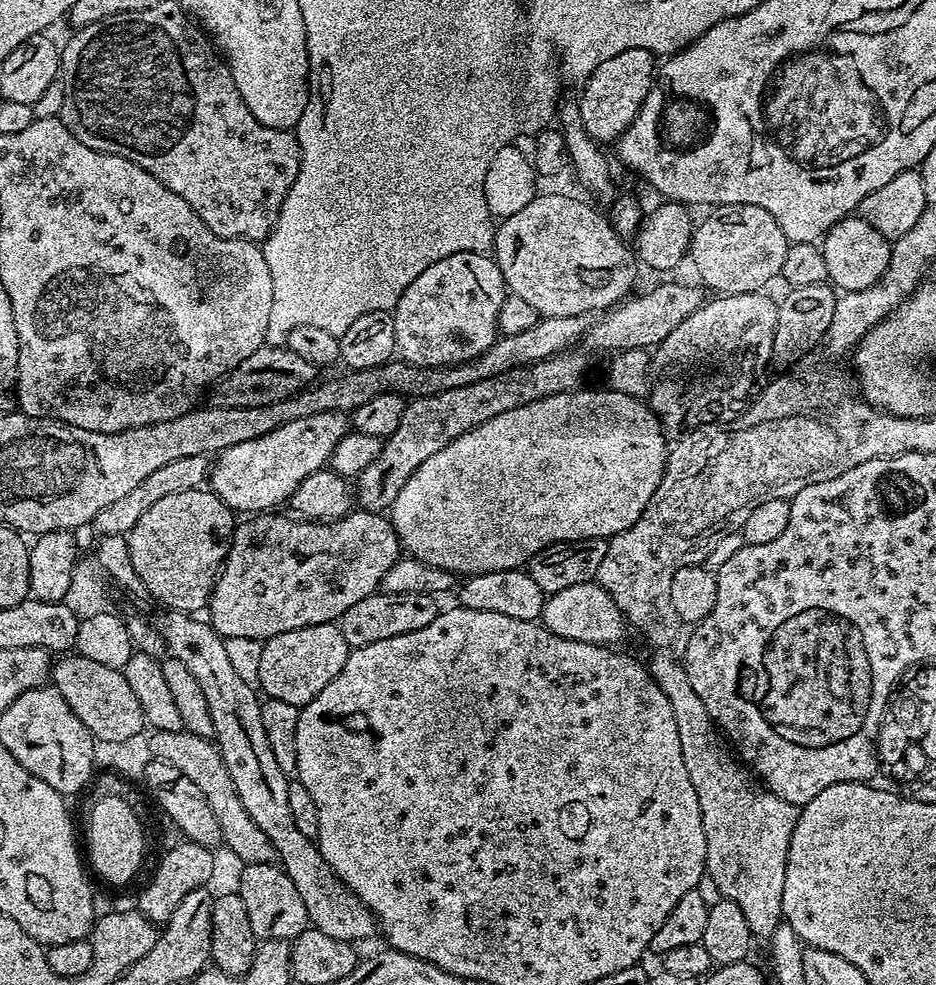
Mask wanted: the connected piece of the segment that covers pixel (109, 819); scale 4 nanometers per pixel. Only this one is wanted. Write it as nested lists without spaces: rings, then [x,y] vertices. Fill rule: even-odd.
[[[107,794],[101,795],[99,797],[101,800],[97,802],[96,805],[93,806],[92,809],[88,812],[88,852],[86,848],[86,860],[87,863],[90,865],[92,863],[91,871],[95,873],[97,872],[98,875],[101,876],[102,879],[105,880],[108,884],[128,884],[131,882],[132,879],[136,876],[136,871],[139,870],[140,867],[144,864],[144,824],[145,821],[137,816],[133,805],[129,804],[128,801],[123,800],[122,798],[118,798],[117,796],[110,796]]]

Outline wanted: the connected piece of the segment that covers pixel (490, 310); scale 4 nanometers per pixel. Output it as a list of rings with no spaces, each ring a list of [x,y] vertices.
[[[459,252],[426,266],[391,311],[396,356],[414,366],[441,368],[485,352],[498,339],[498,310],[505,295],[502,270],[491,255]]]

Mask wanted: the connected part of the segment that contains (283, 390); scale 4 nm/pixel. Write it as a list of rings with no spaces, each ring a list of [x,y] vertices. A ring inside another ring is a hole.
[[[262,346],[254,350],[248,358],[242,358],[218,381],[220,388],[219,403],[226,408],[253,408],[254,406],[270,406],[279,400],[290,398],[296,392],[303,392],[317,379],[318,368],[294,354],[287,346]]]

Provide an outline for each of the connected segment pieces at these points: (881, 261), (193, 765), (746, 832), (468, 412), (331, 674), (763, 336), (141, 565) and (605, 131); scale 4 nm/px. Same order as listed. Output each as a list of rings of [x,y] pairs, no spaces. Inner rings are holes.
[[[858,214],[843,216],[836,224],[830,226],[818,244],[822,258],[826,262],[826,274],[833,288],[840,292],[864,290],[866,286],[874,286],[882,278],[886,266],[890,262],[891,243],[870,222],[866,222]]]
[[[153,731],[152,735],[152,753],[153,757],[165,760],[170,766],[178,766],[178,770],[182,770],[182,774],[186,774],[186,778],[190,778],[190,782],[194,782],[194,786],[198,786],[198,790],[202,790],[202,794],[206,794],[206,802],[210,802],[210,810],[214,810],[214,818],[218,818],[220,826],[220,834],[223,843],[232,847],[234,855],[244,864],[263,864],[271,861],[274,856],[272,843],[268,840],[263,830],[256,825],[254,818],[246,812],[246,806],[242,806],[242,802],[238,798],[238,790],[234,790],[234,782],[230,780],[230,774],[226,770],[226,766],[220,757],[220,749],[209,737],[199,736],[193,732],[158,732]]]
[[[668,650],[653,651],[652,661],[647,661],[646,667],[654,682],[658,682],[662,694],[670,698],[670,706],[674,710],[678,742],[682,742],[682,759],[686,761],[686,771],[690,773],[690,782],[694,785],[694,794],[698,794],[698,806],[702,810],[702,826],[706,834],[706,875],[714,878],[723,899],[742,906],[742,914],[746,914],[746,922],[750,922],[753,937],[771,937],[784,915],[782,890],[786,886],[786,862],[800,808],[778,798],[778,794],[753,779],[749,769],[727,747],[724,749],[720,745],[722,736],[710,718],[710,710],[706,710],[694,686],[690,686],[683,663],[677,657],[675,660],[670,653]]]
[[[565,350],[527,368],[515,368],[494,378],[470,382],[468,386],[454,386],[452,390],[409,399],[404,406],[402,422],[398,422],[398,430],[383,441],[380,456],[355,477],[354,496],[359,507],[366,512],[378,513],[391,509],[394,498],[398,498],[398,490],[402,490],[410,474],[426,462],[430,454],[436,454],[442,446],[454,442],[454,438],[482,426],[482,422],[490,422],[490,418],[498,418],[498,414],[506,414],[506,410],[546,396],[577,391],[588,372],[588,360],[583,351],[576,351]]]
[[[335,623],[286,630],[263,641],[261,648],[264,649],[256,664],[256,676],[260,679],[259,691],[267,699],[290,702],[299,709],[322,694],[330,682],[334,682],[338,670],[346,666],[350,651],[346,638],[342,638],[342,630]]]
[[[761,290],[729,296],[713,295],[705,299],[704,304],[694,310],[676,330],[670,330],[662,343],[656,345],[650,356],[650,391],[646,400],[660,417],[660,425],[665,433],[680,434],[700,424],[735,420],[760,395],[772,364],[776,321],[777,301],[771,300],[768,294]]]
[[[204,486],[166,494],[154,502],[126,536],[134,570],[146,582],[148,596],[174,612],[196,614],[199,608],[207,609],[237,523],[237,513]]]
[[[645,48],[624,49],[596,67],[583,81],[584,89],[578,95],[580,121],[586,134],[598,142],[617,141],[634,122],[657,68],[657,57]]]

